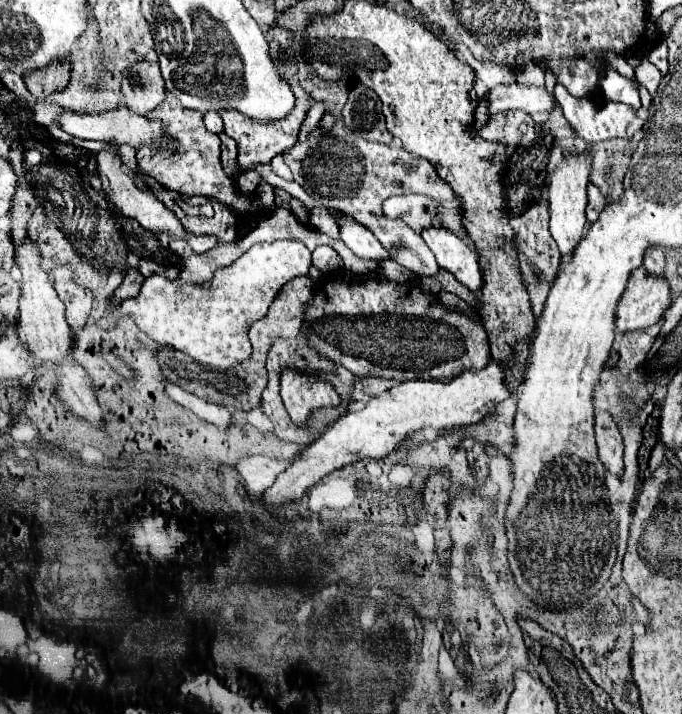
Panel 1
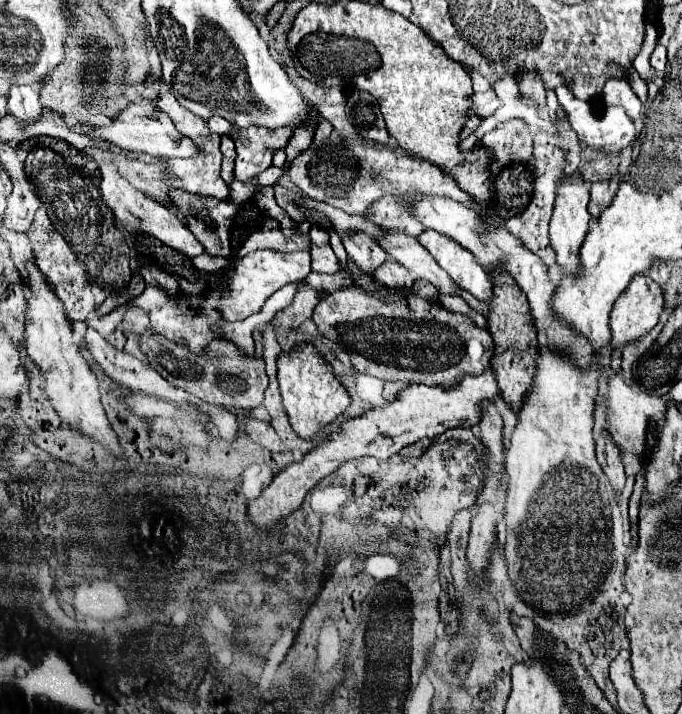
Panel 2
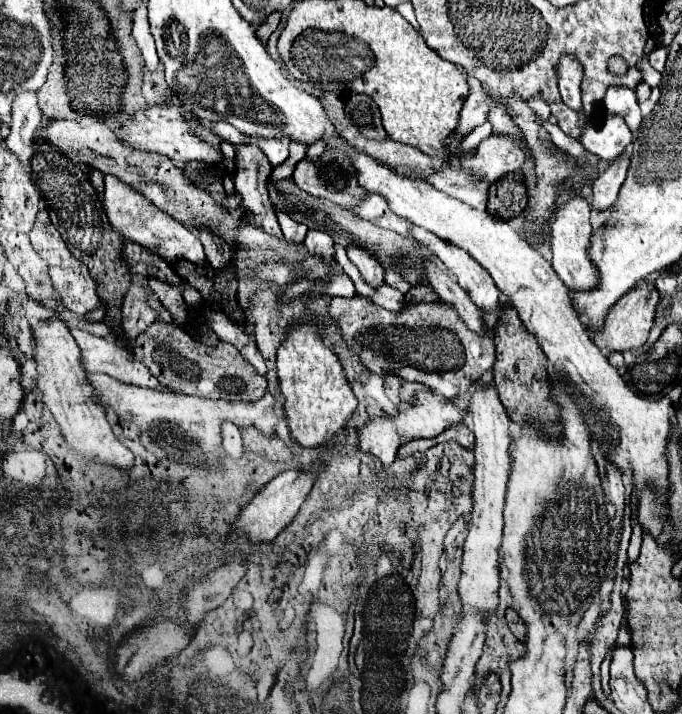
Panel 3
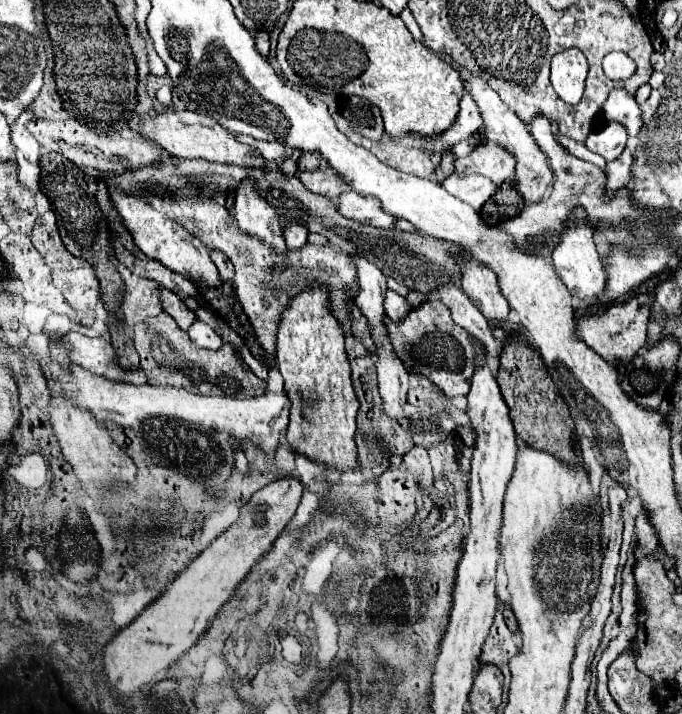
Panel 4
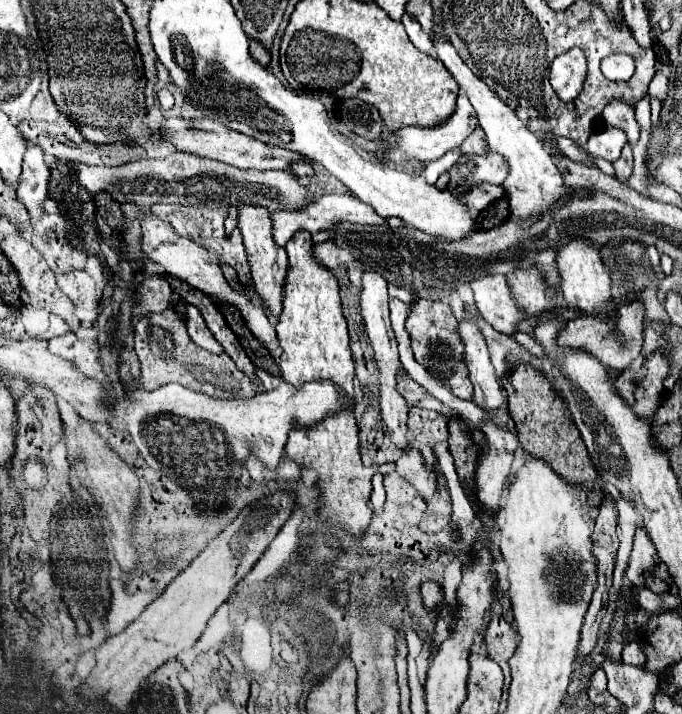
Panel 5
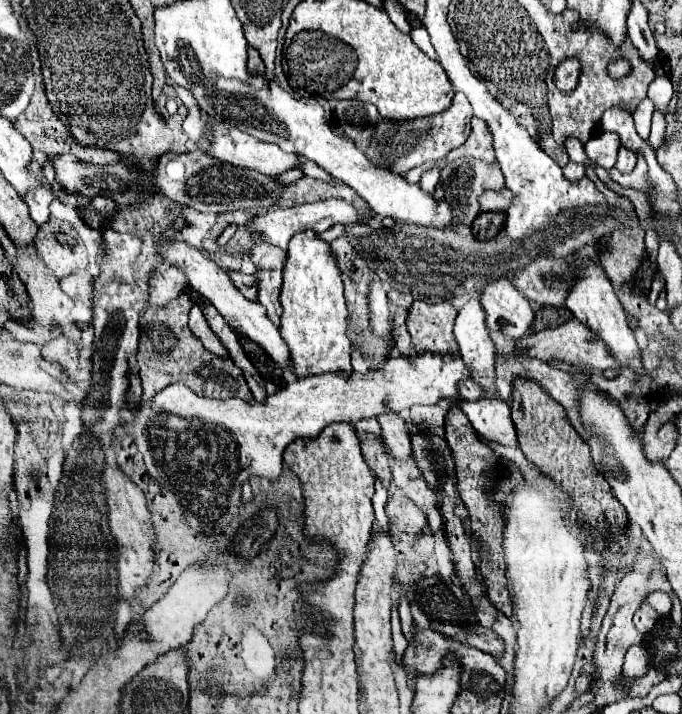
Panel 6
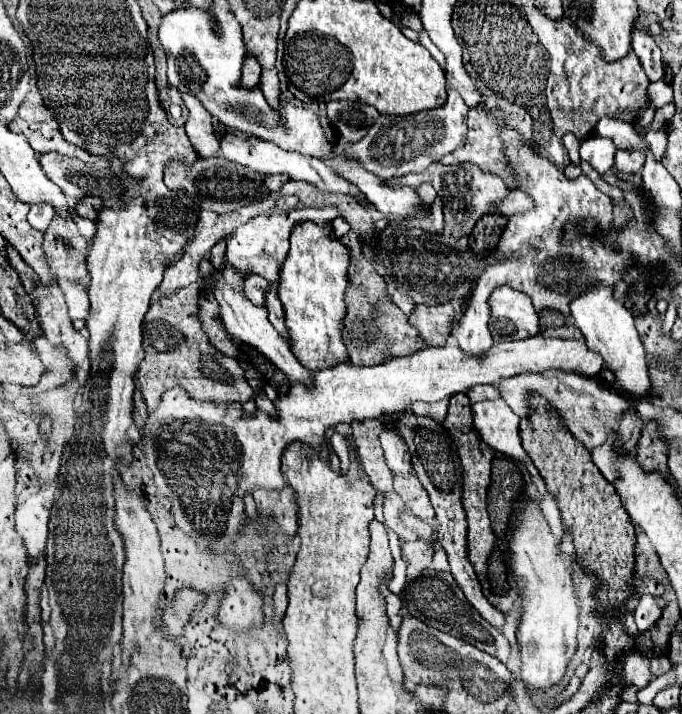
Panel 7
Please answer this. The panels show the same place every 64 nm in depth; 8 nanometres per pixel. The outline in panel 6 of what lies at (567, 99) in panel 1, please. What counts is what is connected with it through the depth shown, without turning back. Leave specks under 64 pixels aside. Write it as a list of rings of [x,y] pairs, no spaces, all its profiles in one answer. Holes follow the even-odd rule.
[[[564,60],[564,64],[560,64],[560,68],[556,68],[556,84],[560,86],[562,92],[568,92],[576,86],[580,76],[580,64],[578,60]],[[606,132],[604,136],[590,138],[590,140],[584,144],[584,150],[586,150],[588,160],[590,160],[592,164],[604,168],[604,170],[614,168],[618,148],[620,148],[620,138],[618,138],[614,132]]]

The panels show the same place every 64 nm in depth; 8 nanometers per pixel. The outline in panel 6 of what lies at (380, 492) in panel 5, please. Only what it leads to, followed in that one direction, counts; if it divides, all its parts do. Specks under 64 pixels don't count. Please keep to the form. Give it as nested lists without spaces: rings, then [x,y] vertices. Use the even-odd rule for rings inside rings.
[[[378,478],[375,479],[375,494],[372,497],[372,505],[374,509],[375,519],[384,529],[389,528],[389,520],[385,513],[385,505],[387,502],[387,490],[382,486]]]

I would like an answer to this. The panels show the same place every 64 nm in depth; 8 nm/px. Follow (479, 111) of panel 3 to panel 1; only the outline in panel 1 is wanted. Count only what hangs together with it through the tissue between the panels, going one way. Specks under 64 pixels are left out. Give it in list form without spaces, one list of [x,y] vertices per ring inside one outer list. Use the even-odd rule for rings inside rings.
[[[518,82],[489,90],[486,100],[488,100],[490,114],[498,110],[510,110],[510,108],[520,108],[528,114],[554,108],[554,98],[546,92],[546,88],[524,88]],[[534,90],[536,90],[536,96],[534,96]]]

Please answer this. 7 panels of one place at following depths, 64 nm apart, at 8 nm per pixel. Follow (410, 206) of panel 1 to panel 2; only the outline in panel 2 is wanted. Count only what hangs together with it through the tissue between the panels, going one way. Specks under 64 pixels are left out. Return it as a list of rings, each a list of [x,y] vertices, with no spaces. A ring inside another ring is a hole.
[[[390,194],[382,196],[376,204],[372,204],[372,208],[368,208],[368,220],[382,228],[404,230],[408,236],[418,236],[424,230],[424,226],[406,212],[404,202]]]

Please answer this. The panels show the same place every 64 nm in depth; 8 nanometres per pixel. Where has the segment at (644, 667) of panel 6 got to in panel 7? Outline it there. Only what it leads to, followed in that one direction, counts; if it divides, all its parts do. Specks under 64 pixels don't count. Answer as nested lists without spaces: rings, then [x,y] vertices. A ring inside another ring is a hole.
[[[638,652],[634,656],[632,654],[628,656],[624,672],[626,672],[626,680],[634,684],[638,690],[646,688],[652,682],[652,672],[648,670],[648,658]]]

